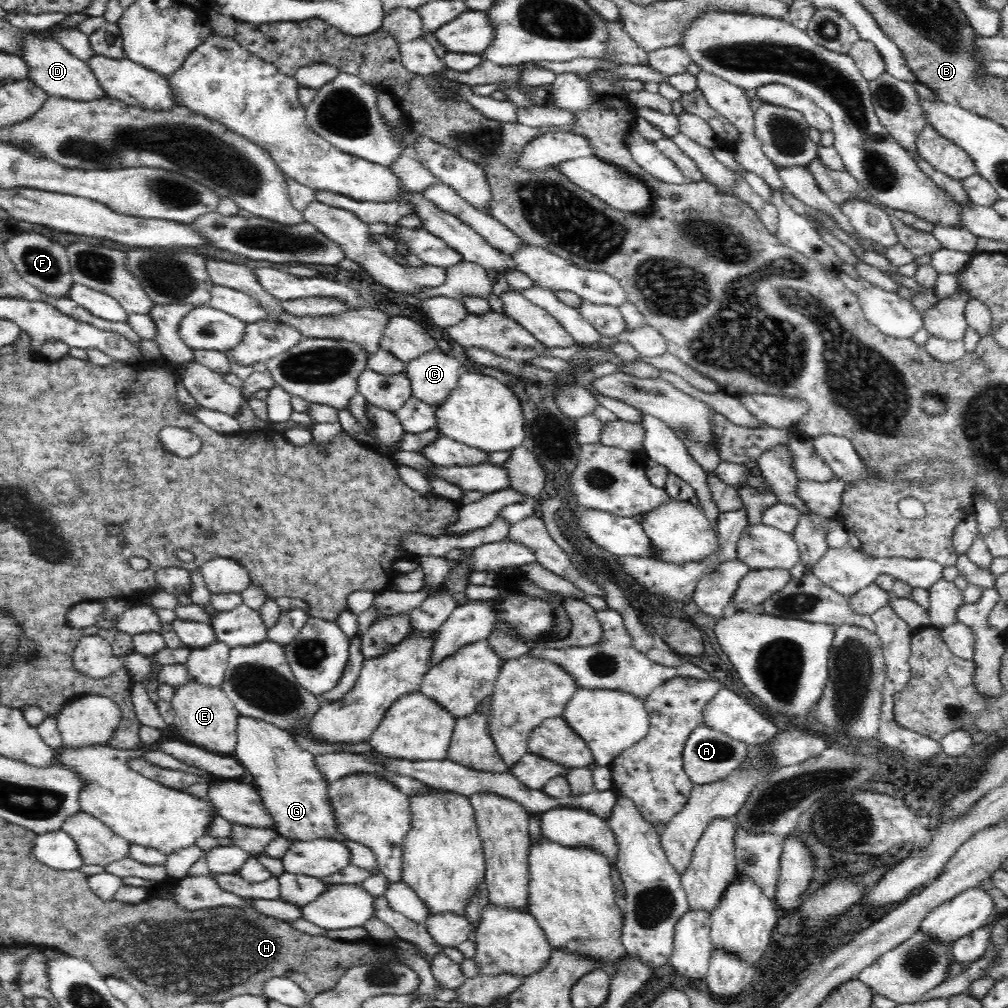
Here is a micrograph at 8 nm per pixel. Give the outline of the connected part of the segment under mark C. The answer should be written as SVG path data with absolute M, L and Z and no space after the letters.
M432 350L405 364L413 397L434 407L442 404L458 386L462 368L450 354Z

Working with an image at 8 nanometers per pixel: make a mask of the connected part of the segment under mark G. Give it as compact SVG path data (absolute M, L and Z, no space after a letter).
M239 714L234 754L247 770L268 814L276 822L280 837L296 843L331 839L339 833L324 773L318 769L314 755L300 748L287 730L259 718Z

